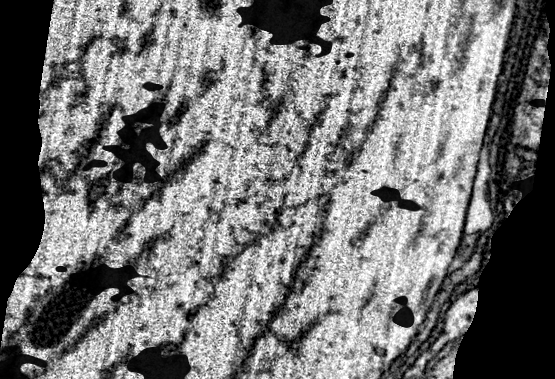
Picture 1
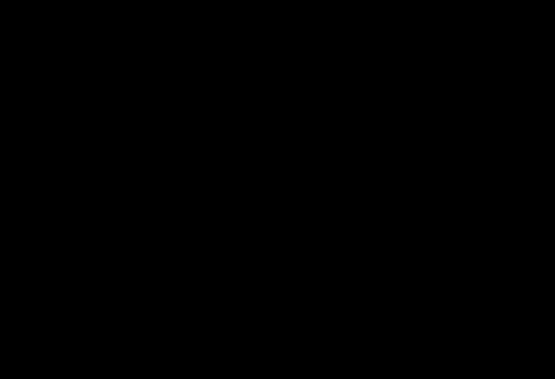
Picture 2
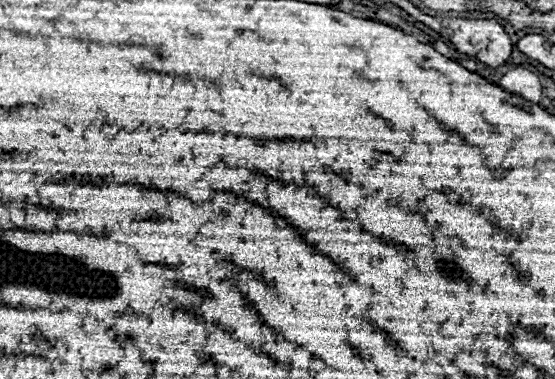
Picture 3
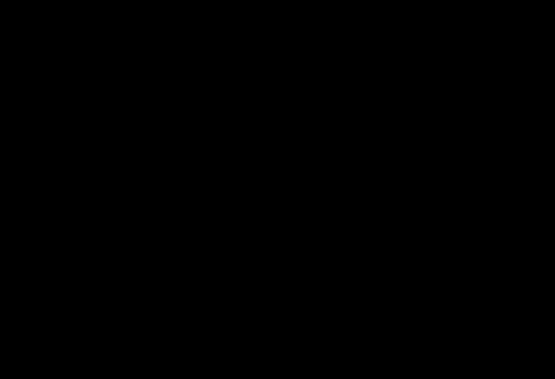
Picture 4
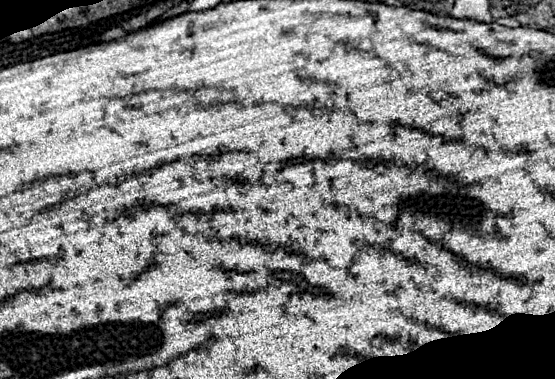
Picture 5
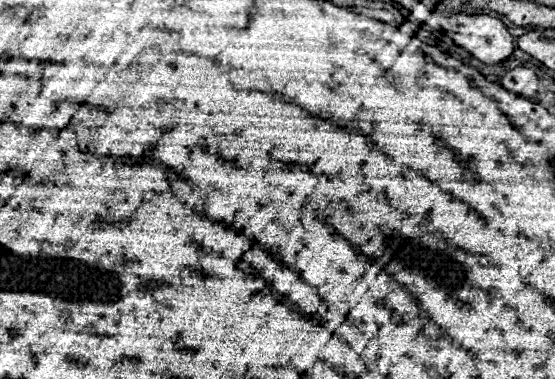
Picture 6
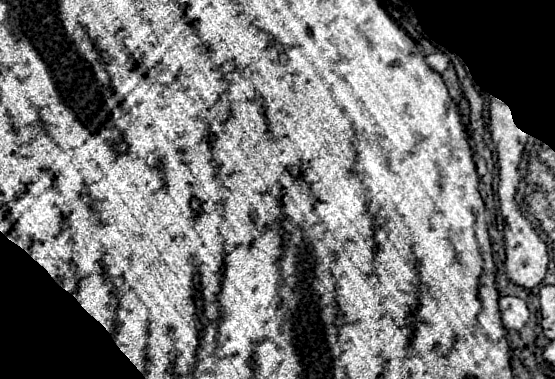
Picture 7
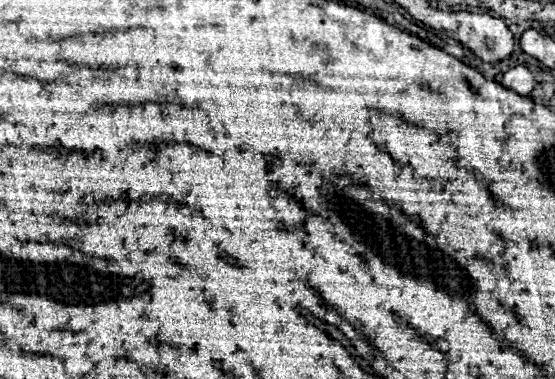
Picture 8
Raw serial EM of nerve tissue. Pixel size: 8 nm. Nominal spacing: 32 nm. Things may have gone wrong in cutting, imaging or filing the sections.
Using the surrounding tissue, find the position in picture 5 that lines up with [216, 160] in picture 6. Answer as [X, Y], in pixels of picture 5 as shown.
[210, 182]

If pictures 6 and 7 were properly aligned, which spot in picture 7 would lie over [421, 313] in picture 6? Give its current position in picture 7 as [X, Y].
[270, 378]

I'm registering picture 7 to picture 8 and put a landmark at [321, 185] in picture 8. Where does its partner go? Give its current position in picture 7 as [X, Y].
[308, 221]

